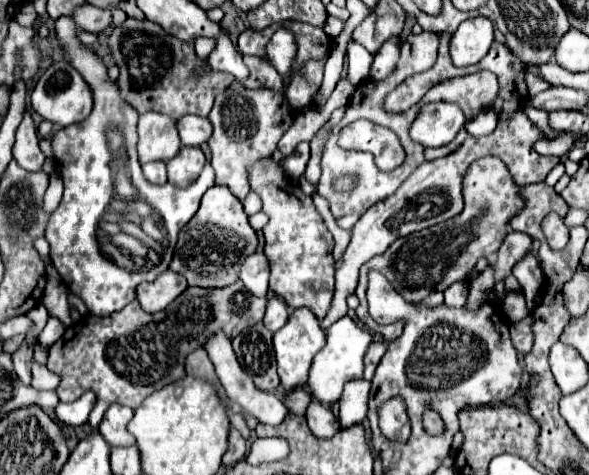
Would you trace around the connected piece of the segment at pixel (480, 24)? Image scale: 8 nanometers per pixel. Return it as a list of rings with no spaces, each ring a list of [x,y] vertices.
[[[483,18],[465,20],[451,38],[451,58],[455,66],[477,64],[493,44],[493,24]]]

